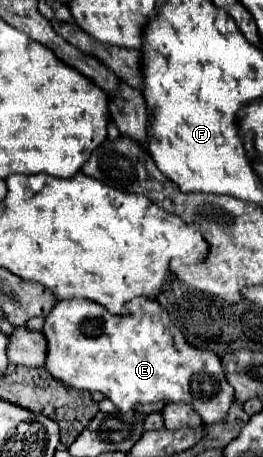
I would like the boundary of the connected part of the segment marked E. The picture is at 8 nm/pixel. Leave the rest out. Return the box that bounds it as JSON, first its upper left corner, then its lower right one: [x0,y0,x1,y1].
[42,296,234,426]

